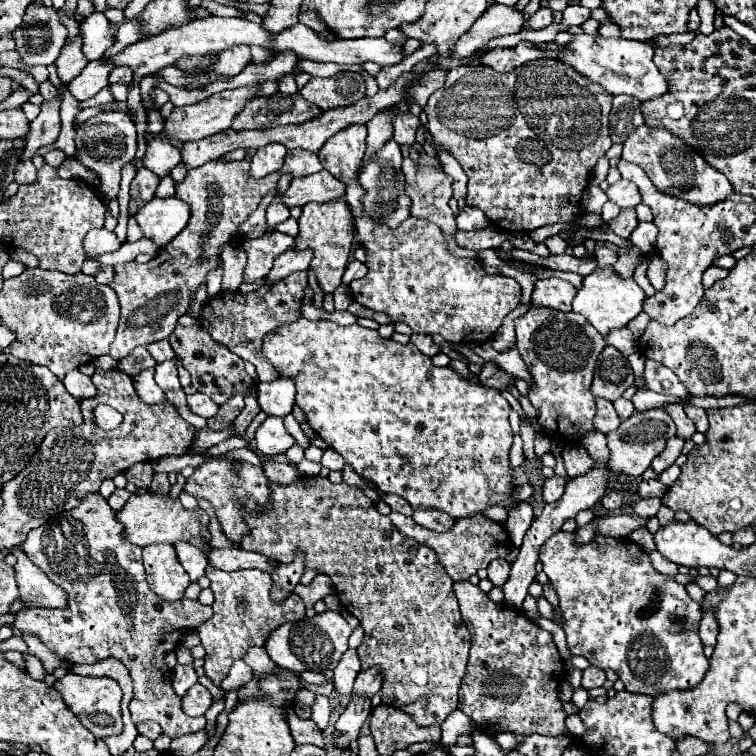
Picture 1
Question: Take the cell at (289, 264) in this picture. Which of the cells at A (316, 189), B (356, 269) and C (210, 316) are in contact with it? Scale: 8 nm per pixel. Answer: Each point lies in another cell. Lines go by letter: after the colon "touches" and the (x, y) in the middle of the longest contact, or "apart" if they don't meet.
A: apart
B: apart
C: touches (289, 273)

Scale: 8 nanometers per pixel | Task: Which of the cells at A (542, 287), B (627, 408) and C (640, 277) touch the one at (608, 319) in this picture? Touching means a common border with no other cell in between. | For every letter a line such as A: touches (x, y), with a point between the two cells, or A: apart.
A: touches (573, 299)
B: apart
C: touches (639, 286)

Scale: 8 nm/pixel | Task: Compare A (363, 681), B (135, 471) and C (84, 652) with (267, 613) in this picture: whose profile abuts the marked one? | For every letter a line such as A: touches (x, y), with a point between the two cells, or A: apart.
A: apart
B: apart
C: touches (209, 620)

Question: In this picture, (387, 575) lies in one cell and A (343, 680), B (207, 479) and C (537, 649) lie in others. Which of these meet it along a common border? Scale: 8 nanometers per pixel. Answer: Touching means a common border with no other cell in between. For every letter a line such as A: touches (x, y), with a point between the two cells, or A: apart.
A: touches (359, 659)
B: touches (253, 513)
C: touches (470, 641)

